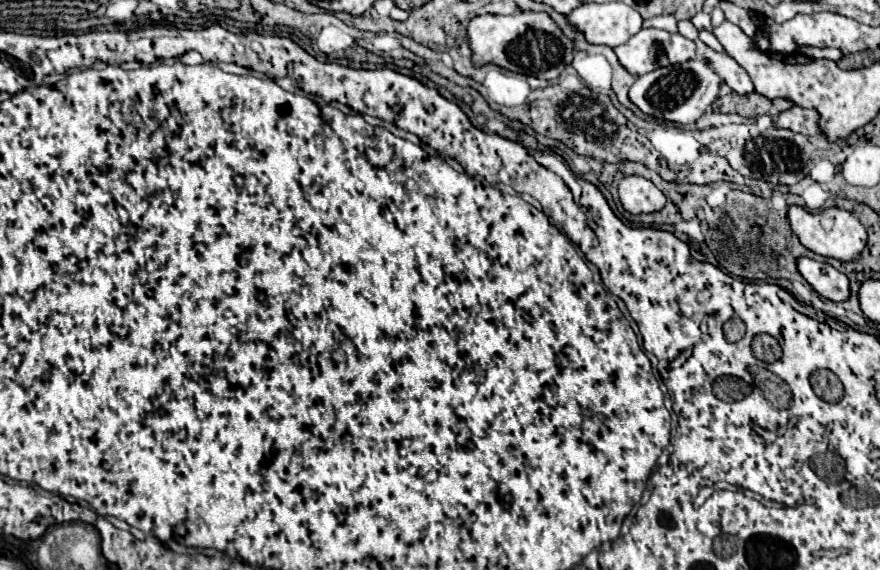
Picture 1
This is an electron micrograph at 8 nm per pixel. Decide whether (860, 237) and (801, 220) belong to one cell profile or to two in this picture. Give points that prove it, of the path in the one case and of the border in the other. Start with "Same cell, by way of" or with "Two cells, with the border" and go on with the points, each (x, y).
Same cell, by way of (860, 235), (840, 242)

